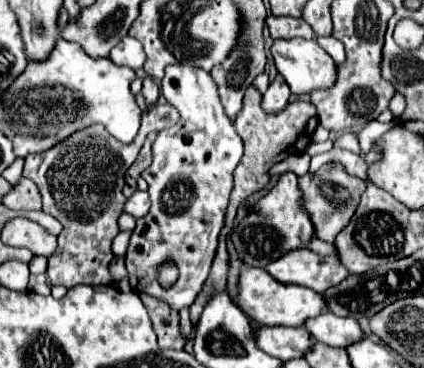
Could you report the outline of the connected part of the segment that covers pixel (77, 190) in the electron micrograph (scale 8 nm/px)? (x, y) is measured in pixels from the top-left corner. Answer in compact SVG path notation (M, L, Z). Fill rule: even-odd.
M159 103L153 109L143 113L141 119L141 129L135 137L133 143L125 145L119 143L115 137L111 137L103 125L89 125L87 129L79 129L79 133L71 133L67 141L61 141L59 145L53 145L47 149L47 153L31 153L25 157L25 169L23 175L35 181L43 195L43 211L53 215L61 225L63 231L59 235L59 247L55 249L53 255L49 255L49 265L47 265L47 277L51 285L63 285L67 289L85 283L85 285L113 285L111 273L109 273L109 263L113 259L111 251L111 241L119 233L119 215L123 213L125 205L125 195L123 195L123 185L125 185L125 173L133 165L133 161L139 155L139 149L143 147L145 137L151 131L163 131L169 129L179 121L179 113L173 105L169 103Z

